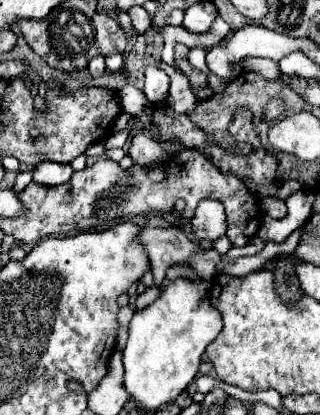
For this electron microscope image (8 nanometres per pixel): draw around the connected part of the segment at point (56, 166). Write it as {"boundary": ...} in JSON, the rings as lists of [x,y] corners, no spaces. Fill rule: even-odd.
{"boundary":[[[40,163],[34,167],[32,171],[32,181],[40,183],[40,185],[62,185],[68,183],[72,177],[72,167],[70,165],[60,165],[60,163]]]}

